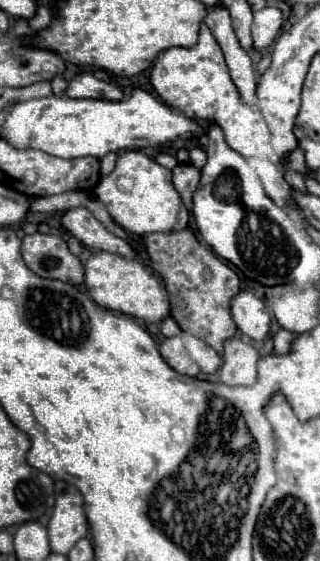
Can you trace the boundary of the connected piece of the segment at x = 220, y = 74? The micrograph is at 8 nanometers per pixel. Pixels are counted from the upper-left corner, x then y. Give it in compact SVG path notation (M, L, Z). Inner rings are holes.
M201 22L199 26L199 40L195 46L173 46L159 54L157 62L153 65L150 82L155 93L163 98L167 104L179 108L189 118L199 118L207 122L215 122L225 132L225 142L239 152L241 156L249 158L269 158L269 128L257 110L257 106L245 104L237 86L233 84L223 50L219 48L215 36Z

